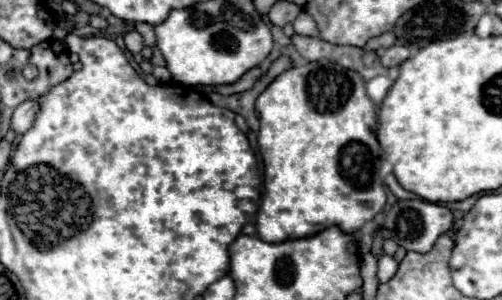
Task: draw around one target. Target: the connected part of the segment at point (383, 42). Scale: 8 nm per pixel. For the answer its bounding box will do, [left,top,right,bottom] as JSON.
[365,34,395,50]

